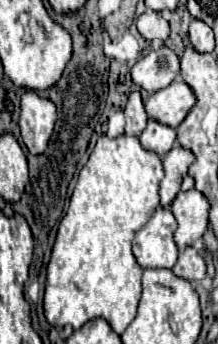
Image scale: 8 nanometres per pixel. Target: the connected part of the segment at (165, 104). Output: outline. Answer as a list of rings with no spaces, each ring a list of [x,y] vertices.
[[[173,81],[169,87],[153,93],[145,101],[145,109],[151,119],[157,119],[159,123],[171,127],[179,127],[179,123],[187,117],[195,103],[197,99],[193,97],[193,89],[189,89],[185,81]]]

